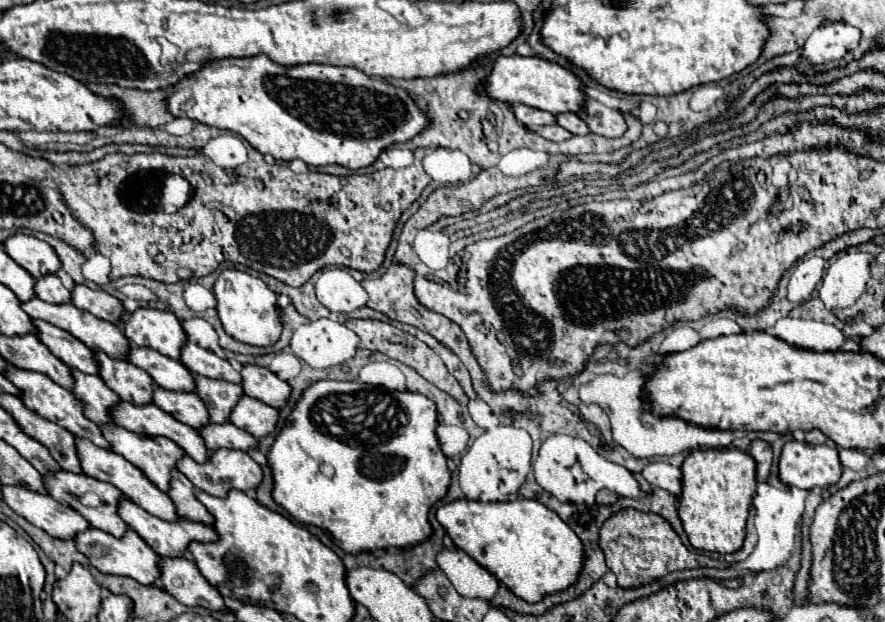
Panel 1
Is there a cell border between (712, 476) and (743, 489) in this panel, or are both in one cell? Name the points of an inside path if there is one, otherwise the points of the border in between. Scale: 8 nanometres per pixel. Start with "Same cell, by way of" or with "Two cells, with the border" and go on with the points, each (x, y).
Same cell, by way of (730, 473)

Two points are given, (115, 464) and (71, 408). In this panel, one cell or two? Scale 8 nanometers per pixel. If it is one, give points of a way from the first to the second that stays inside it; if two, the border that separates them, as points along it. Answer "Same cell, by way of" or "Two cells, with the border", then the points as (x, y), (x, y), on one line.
Two cells, with the border (75, 437), (89, 439), (89, 442), (94, 443), (94, 445), (97, 445), (98, 447), (102, 447), (102, 449), (110, 449)

